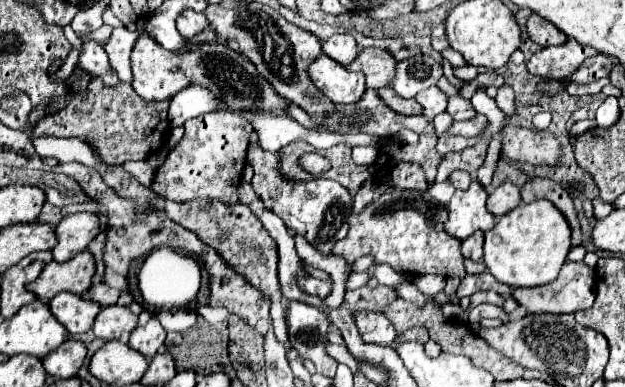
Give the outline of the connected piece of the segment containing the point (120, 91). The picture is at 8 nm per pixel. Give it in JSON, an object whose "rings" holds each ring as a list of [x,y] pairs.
{"rings":[[[93,77],[87,85],[87,95],[77,95],[65,109],[57,115],[43,117],[35,129],[35,137],[53,135],[53,137],[77,137],[87,145],[93,145],[99,151],[99,157],[105,163],[123,161],[145,161],[149,155],[157,153],[165,145],[165,137],[153,137],[153,131],[161,121],[167,119],[169,101],[145,101],[135,95],[129,83],[117,83],[113,87],[105,85],[99,77]]]}

